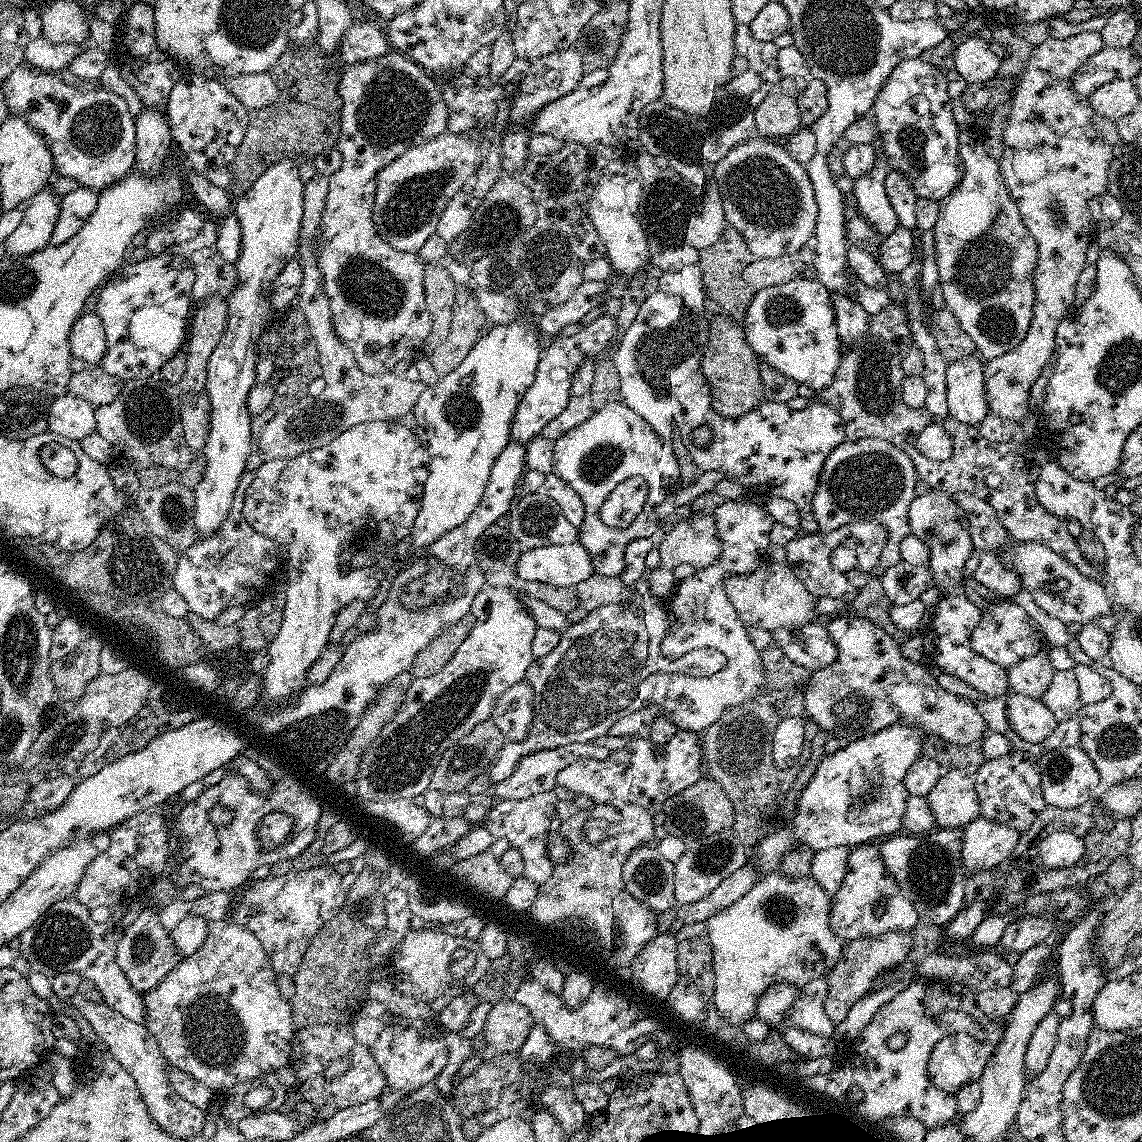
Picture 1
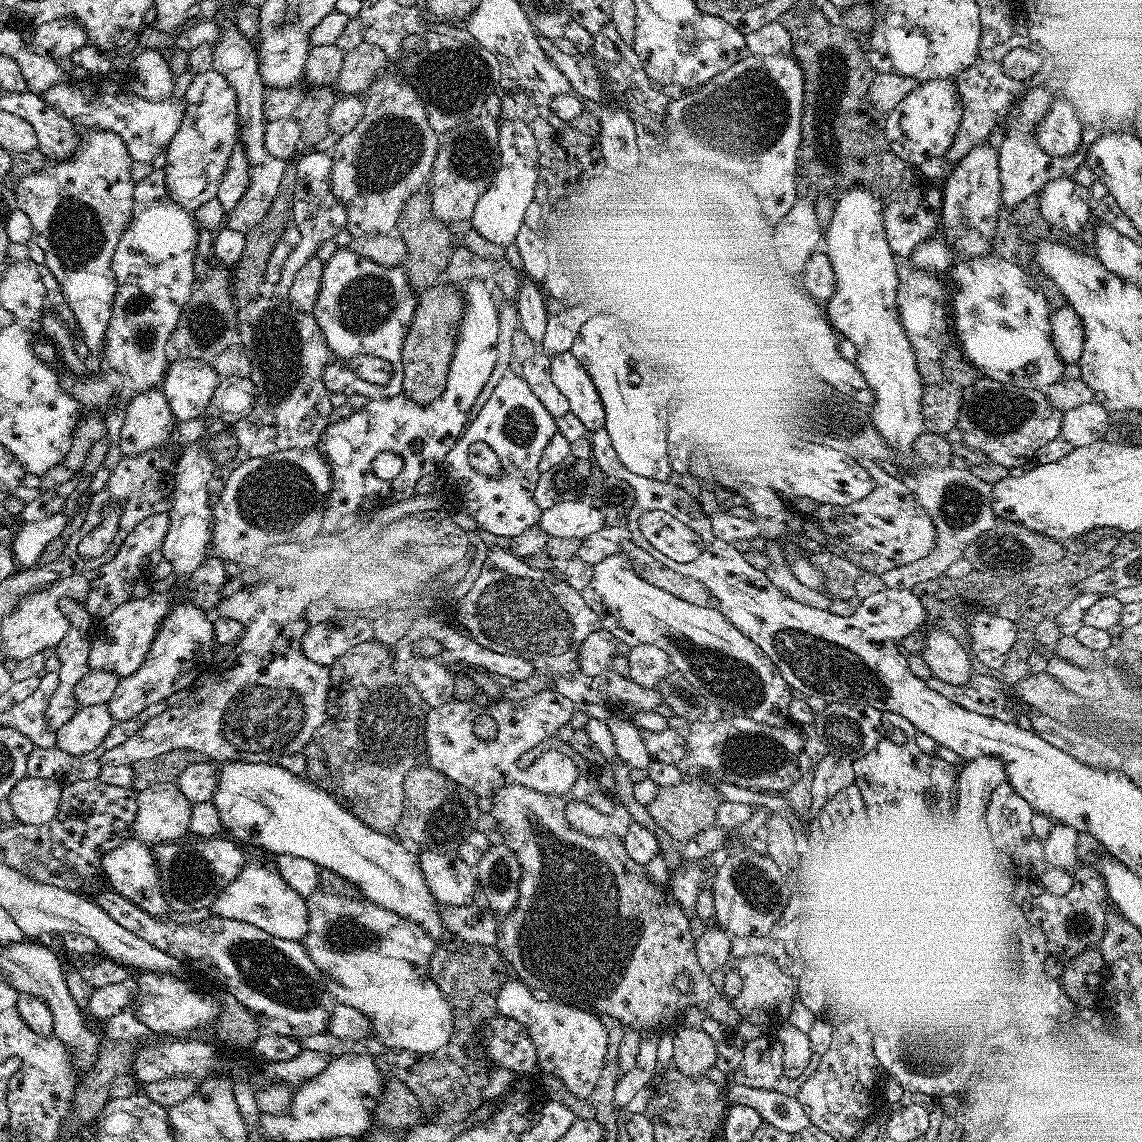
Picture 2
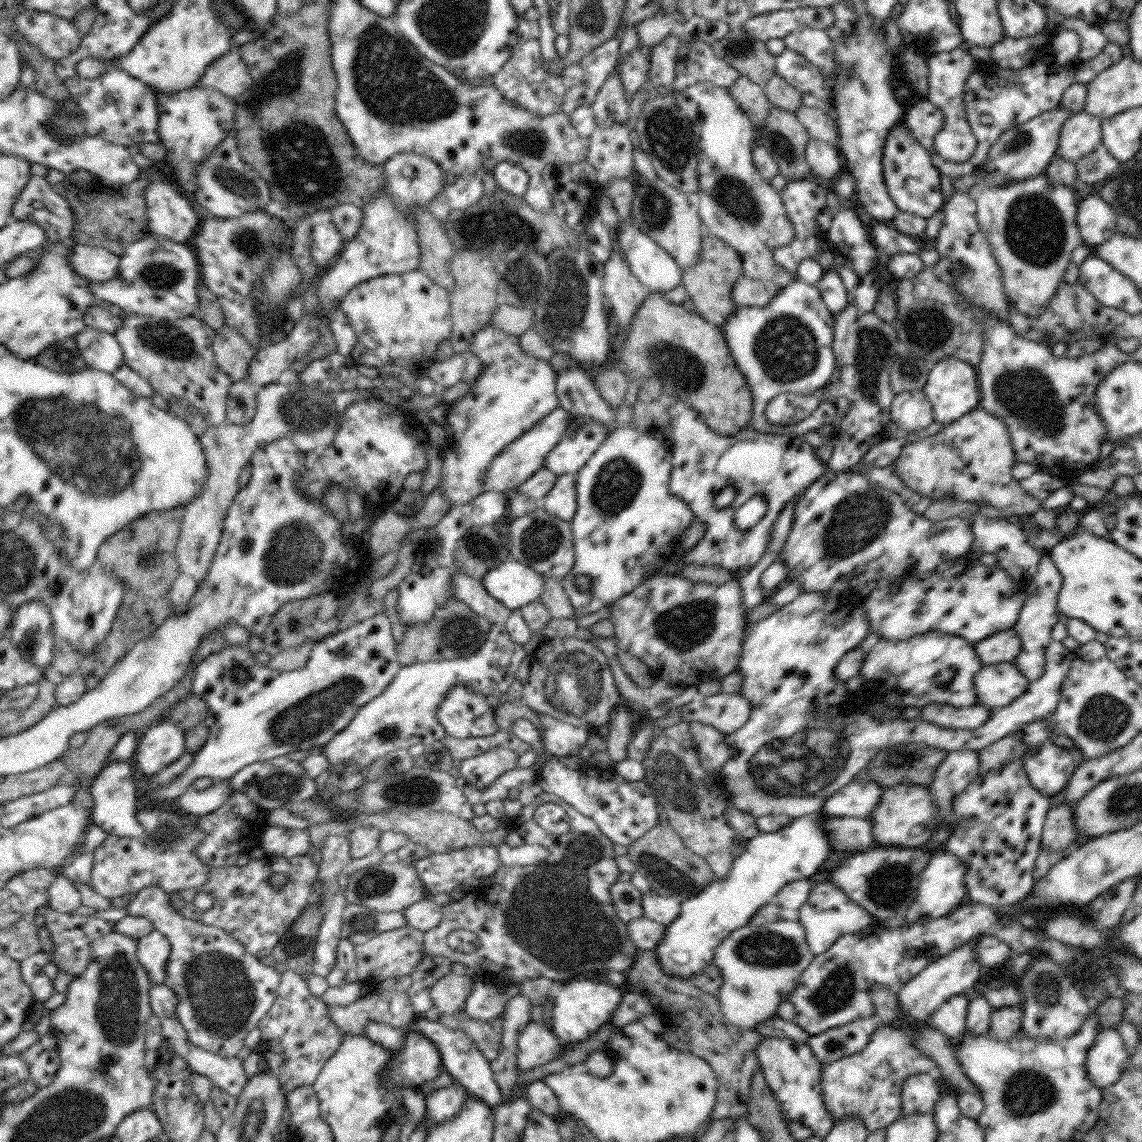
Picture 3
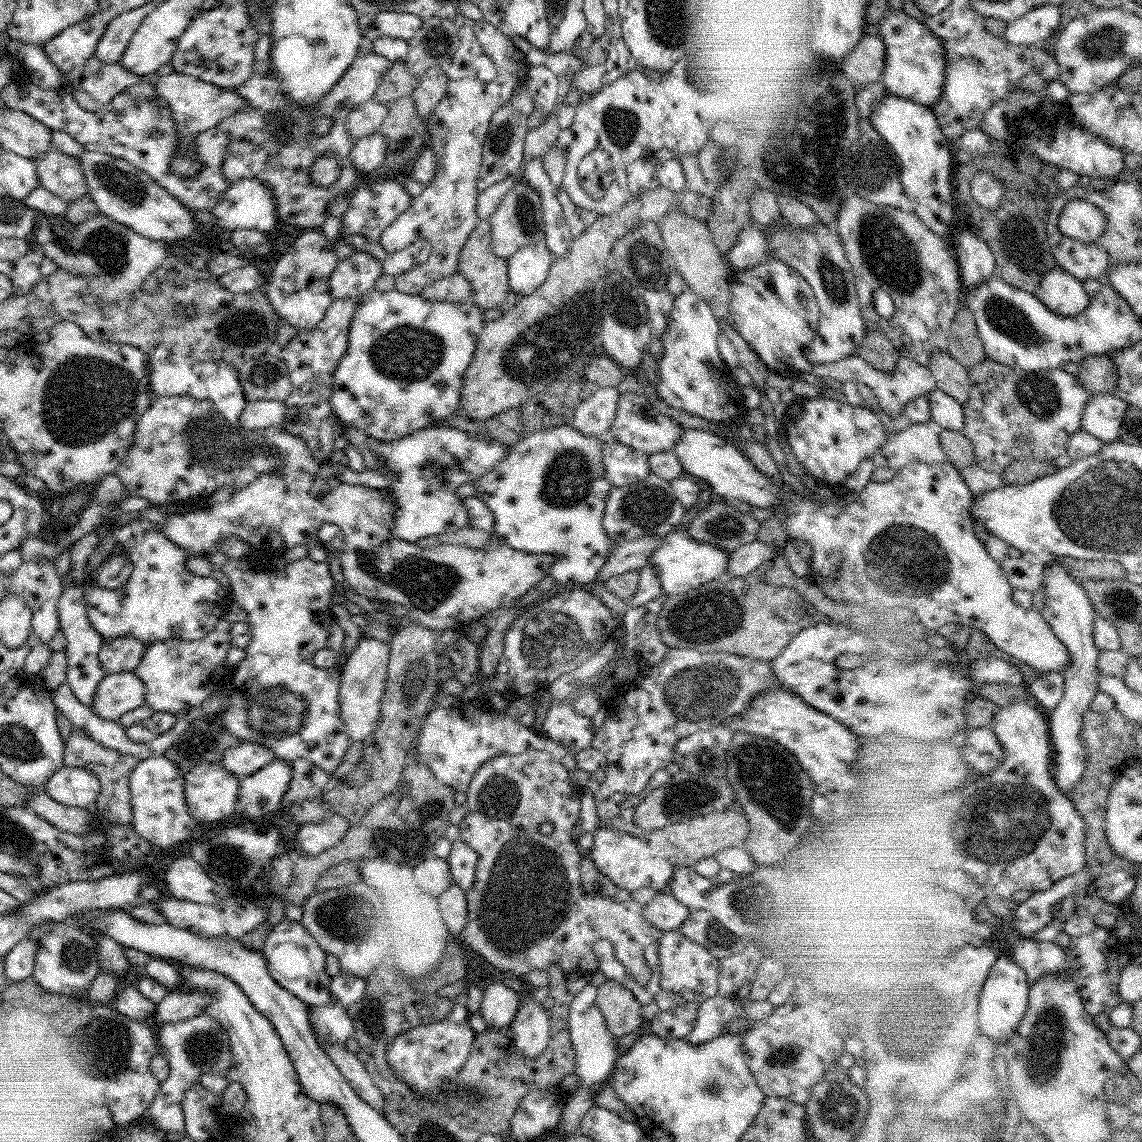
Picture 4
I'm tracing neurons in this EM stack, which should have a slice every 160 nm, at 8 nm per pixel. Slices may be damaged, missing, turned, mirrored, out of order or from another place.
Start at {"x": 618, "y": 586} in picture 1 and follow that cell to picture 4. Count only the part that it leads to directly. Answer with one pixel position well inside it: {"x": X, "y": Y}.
{"x": 629, "y": 556}

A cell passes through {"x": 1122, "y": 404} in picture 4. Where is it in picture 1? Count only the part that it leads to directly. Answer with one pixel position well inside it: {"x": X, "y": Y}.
{"x": 68, "y": 417}

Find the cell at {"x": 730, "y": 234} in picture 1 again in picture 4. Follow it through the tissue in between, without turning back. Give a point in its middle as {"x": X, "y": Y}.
{"x": 489, "y": 281}

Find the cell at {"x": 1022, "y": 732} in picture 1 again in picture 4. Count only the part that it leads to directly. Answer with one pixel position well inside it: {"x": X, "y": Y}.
{"x": 118, "y": 693}

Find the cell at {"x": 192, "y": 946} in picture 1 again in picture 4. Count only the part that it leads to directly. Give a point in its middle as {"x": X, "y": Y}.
{"x": 1002, "y": 998}

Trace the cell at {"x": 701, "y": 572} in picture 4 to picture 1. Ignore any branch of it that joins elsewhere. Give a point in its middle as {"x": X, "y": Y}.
{"x": 568, "y": 565}

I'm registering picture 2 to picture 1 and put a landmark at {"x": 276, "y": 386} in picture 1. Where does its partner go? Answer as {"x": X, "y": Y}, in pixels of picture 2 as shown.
{"x": 833, "y": 380}

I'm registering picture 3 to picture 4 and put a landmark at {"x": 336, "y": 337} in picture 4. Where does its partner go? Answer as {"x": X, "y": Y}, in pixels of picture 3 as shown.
{"x": 840, "y": 330}

